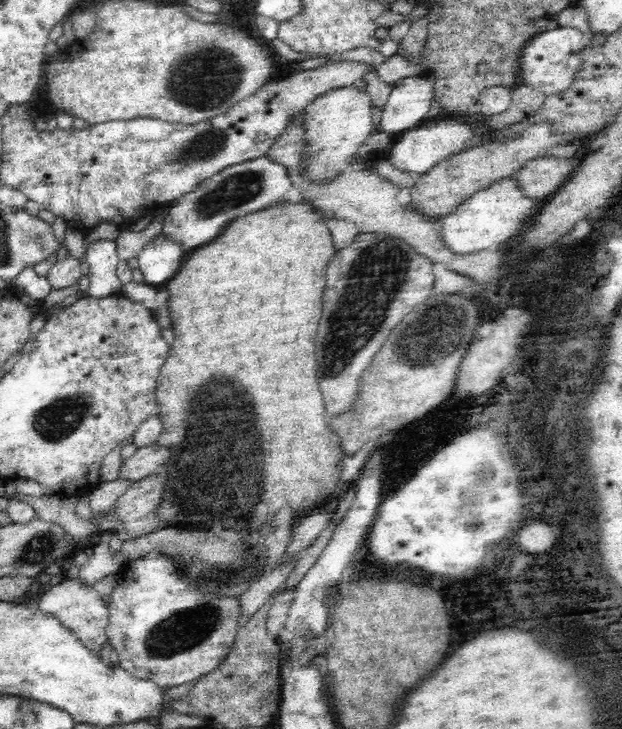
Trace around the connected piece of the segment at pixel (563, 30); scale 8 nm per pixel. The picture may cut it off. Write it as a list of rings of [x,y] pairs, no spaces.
[[[556,27],[546,32],[539,32],[532,41],[525,44],[519,62],[520,80],[522,84],[531,86],[543,95],[567,90],[574,78],[578,78],[578,70],[582,70],[582,54],[588,44],[582,37],[582,31],[574,27]]]

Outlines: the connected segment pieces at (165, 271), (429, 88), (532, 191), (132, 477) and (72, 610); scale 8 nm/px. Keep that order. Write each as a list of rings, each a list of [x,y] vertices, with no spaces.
[[[156,236],[138,253],[139,269],[148,285],[164,284],[180,270],[182,246],[174,240]]]
[[[434,75],[409,76],[393,84],[382,110],[381,130],[393,134],[420,125],[430,110],[434,86]]]
[[[547,156],[534,158],[510,178],[516,186],[519,186],[520,194],[524,194],[527,198],[542,199],[554,195],[559,187],[571,178],[578,166],[578,156],[568,159]]]
[[[154,443],[140,447],[136,454],[121,464],[118,478],[132,482],[142,480],[145,476],[156,473],[156,470],[166,463],[170,456],[170,449],[161,449]]]
[[[65,576],[58,584],[51,584],[48,591],[42,594],[37,604],[38,609],[43,613],[50,614],[66,627],[78,640],[90,650],[92,654],[99,654],[106,644],[106,628],[108,623],[109,610],[101,599],[101,595],[92,587],[77,579],[68,579]]]

